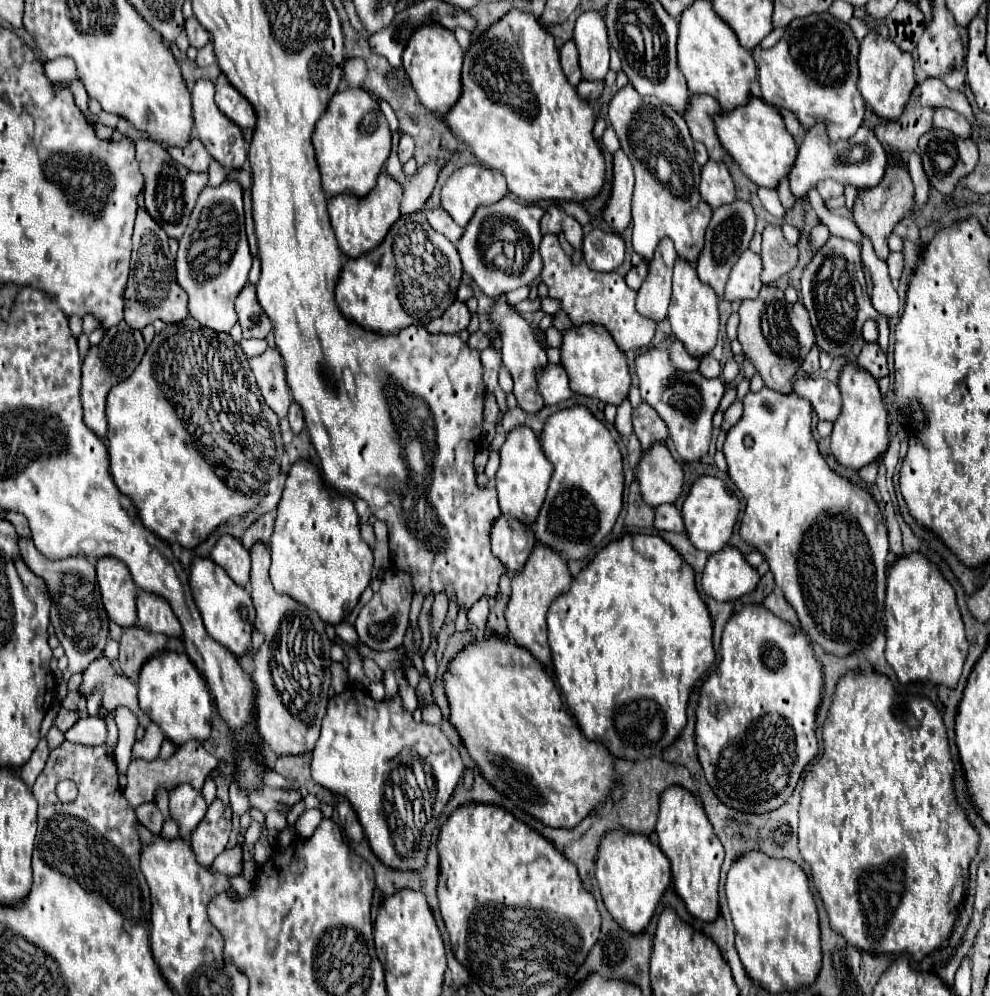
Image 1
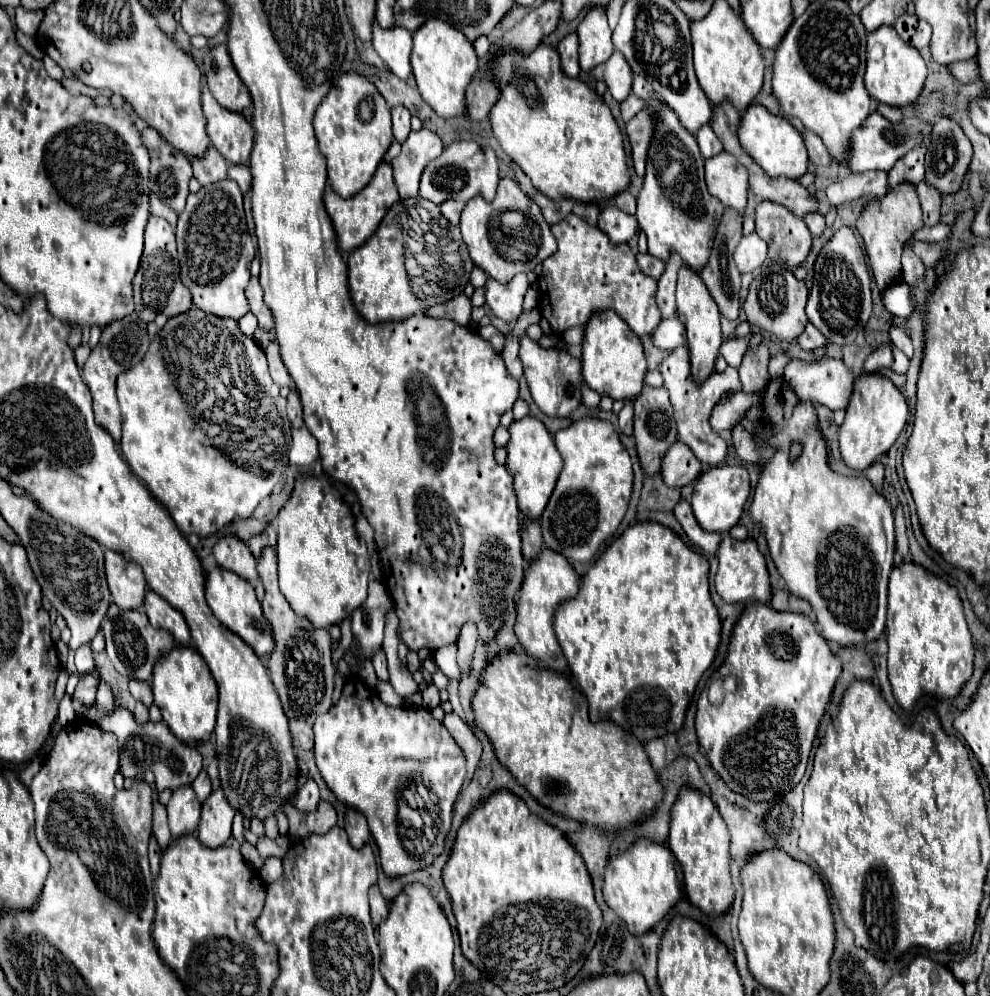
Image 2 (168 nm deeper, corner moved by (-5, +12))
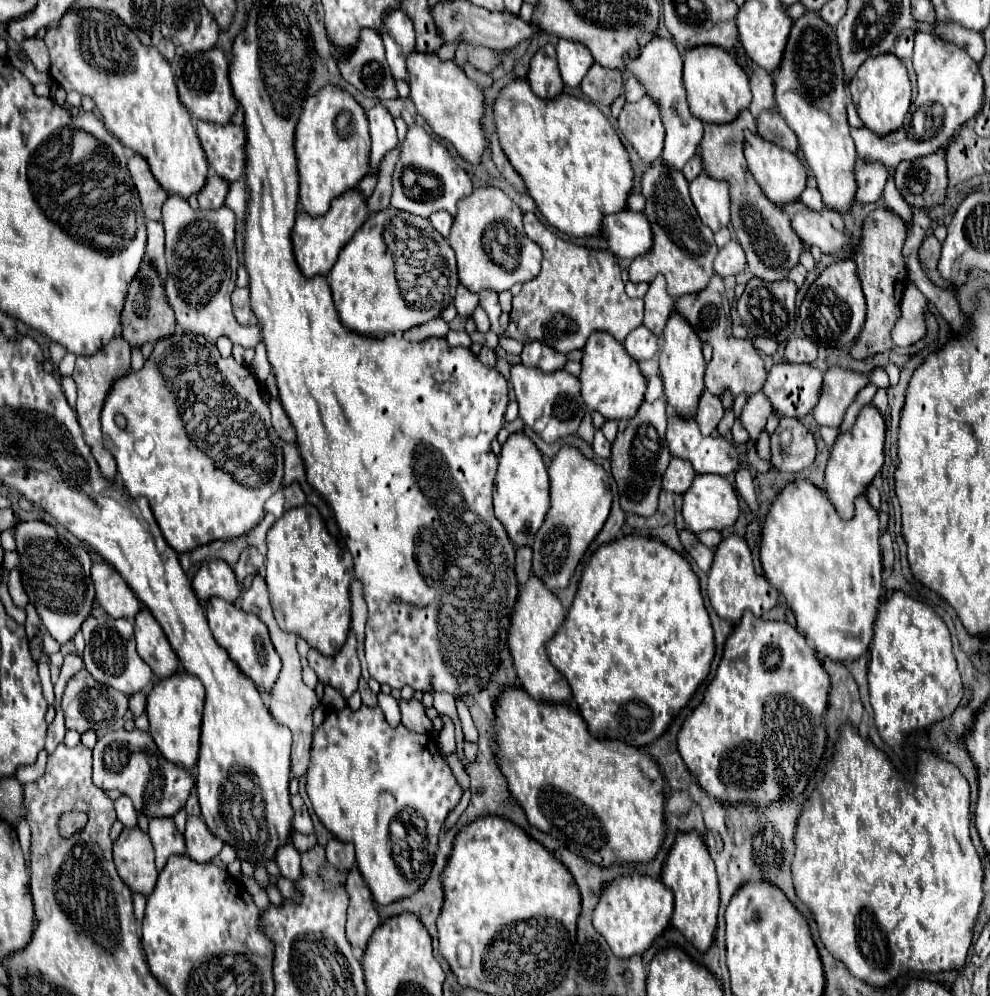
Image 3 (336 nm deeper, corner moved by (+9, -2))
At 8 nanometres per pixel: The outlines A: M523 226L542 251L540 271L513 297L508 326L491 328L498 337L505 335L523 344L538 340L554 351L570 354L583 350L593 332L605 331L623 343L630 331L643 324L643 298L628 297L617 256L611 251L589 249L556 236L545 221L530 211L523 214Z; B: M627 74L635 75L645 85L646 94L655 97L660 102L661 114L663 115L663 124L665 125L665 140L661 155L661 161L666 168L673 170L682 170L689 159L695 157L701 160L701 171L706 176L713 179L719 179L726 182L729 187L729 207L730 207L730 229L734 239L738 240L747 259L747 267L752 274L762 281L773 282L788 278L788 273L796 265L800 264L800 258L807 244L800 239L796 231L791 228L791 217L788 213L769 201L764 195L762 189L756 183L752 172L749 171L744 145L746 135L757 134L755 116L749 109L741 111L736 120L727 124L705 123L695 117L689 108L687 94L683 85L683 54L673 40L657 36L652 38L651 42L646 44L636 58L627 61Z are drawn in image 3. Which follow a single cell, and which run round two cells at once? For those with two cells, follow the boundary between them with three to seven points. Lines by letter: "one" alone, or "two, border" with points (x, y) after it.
A: one
B: two, border (703, 122), (702, 134), (696, 144), (696, 156)

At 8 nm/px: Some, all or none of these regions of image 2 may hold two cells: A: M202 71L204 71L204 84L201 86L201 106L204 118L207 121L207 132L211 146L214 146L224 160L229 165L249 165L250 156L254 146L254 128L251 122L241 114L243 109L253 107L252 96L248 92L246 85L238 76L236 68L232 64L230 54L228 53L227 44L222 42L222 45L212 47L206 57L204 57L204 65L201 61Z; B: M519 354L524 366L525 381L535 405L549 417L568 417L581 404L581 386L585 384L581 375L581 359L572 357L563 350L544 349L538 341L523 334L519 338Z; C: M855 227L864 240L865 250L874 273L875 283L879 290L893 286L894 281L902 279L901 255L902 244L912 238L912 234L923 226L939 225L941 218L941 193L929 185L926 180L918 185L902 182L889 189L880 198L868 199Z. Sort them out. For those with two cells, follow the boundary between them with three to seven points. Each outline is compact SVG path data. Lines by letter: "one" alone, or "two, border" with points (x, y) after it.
A: two, border (204, 83), (223, 107), (240, 113)
B: one
C: two, border (915, 186), (919, 198), (922, 222), (925, 225)

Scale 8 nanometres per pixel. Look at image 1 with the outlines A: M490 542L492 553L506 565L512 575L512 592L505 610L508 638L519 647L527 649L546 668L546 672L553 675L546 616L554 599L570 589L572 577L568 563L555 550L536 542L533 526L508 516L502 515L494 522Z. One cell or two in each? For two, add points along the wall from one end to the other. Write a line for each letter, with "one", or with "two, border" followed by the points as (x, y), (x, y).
A: two, border (536, 542), (528, 554), (524, 565), (512, 575)

